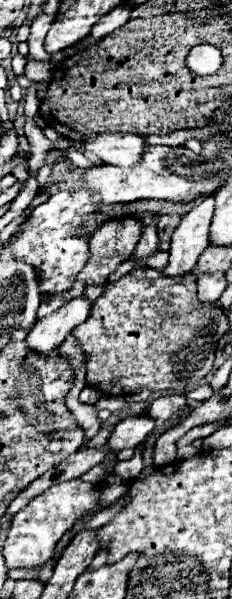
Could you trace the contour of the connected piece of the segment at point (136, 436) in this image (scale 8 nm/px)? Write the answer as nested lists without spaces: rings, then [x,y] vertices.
[[[146,414],[124,418],[114,428],[114,432],[108,440],[108,446],[116,452],[120,452],[124,448],[136,448],[146,440],[146,436],[154,430],[154,426],[156,426],[156,422]]]

